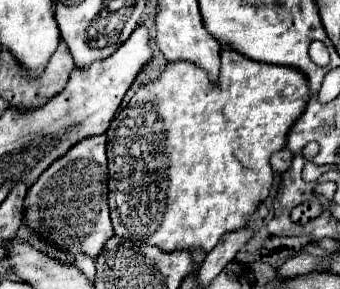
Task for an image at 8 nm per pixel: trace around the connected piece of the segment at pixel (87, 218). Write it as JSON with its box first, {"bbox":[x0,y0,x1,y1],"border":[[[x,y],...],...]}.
{"bbox":[24,134,112,258],"border":[[[106,134],[82,140],[50,164],[50,168],[30,186],[24,198],[24,222],[28,230],[62,252],[98,258],[106,240],[112,236],[106,182]]]}

